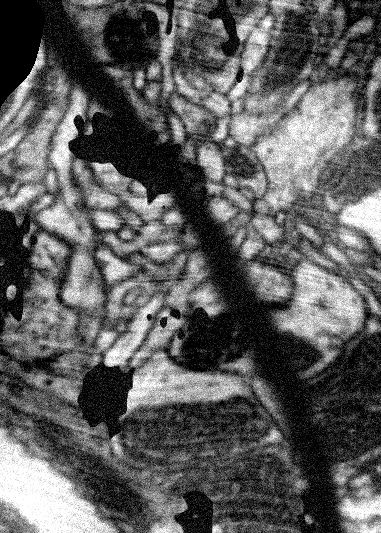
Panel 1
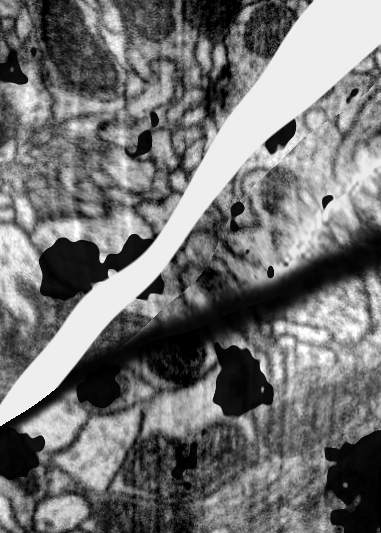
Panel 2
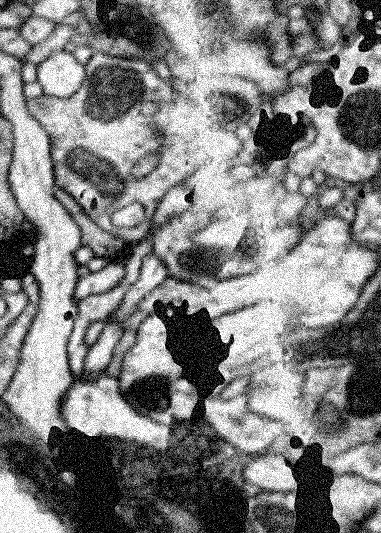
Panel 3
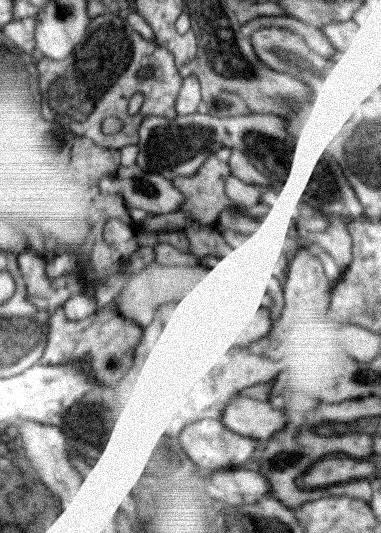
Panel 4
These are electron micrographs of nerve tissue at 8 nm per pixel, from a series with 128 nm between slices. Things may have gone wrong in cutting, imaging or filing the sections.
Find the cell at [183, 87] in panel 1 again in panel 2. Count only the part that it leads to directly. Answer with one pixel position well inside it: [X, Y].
[159, 88]

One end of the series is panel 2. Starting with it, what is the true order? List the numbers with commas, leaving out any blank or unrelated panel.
2, 1, 3, 4

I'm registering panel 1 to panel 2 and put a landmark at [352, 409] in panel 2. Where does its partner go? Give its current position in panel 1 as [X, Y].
[26, 407]

